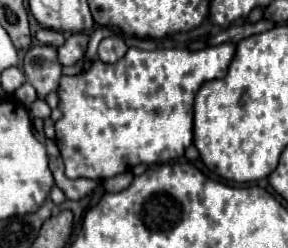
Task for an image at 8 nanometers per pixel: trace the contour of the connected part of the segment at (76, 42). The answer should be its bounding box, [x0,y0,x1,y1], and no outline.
[57,32,89,66]

